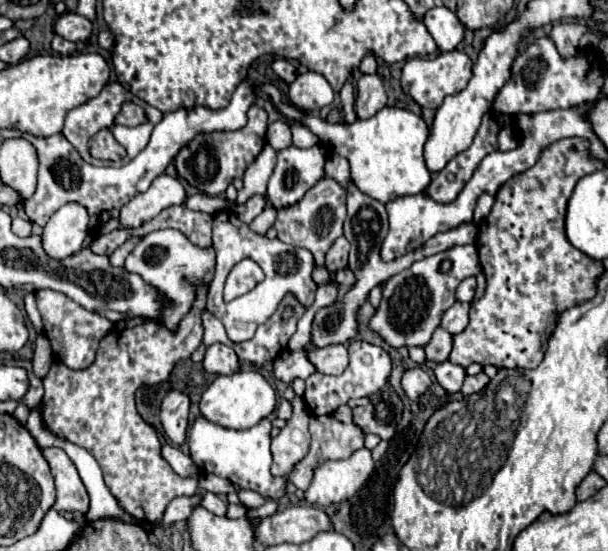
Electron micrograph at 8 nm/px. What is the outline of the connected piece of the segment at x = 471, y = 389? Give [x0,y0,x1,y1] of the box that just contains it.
[461,372,489,396]

